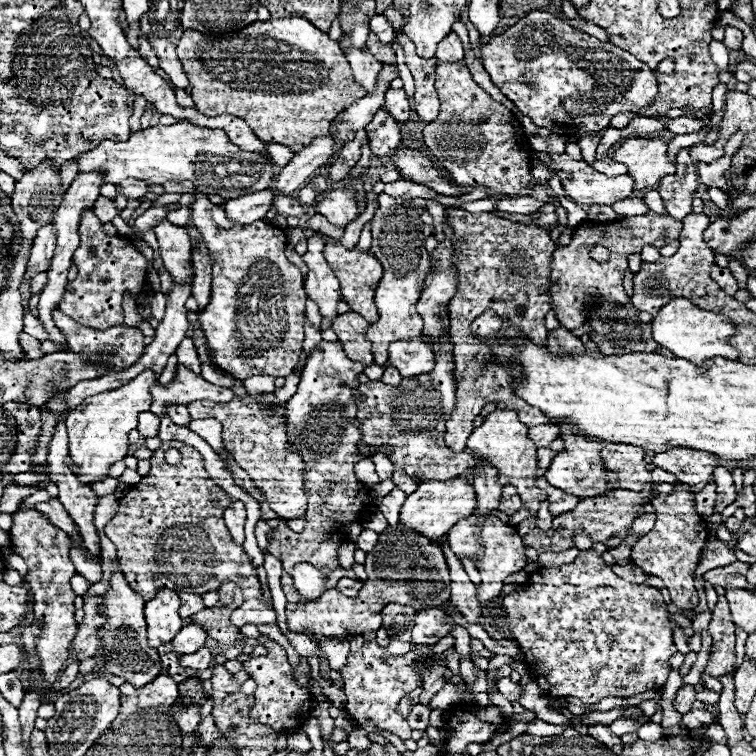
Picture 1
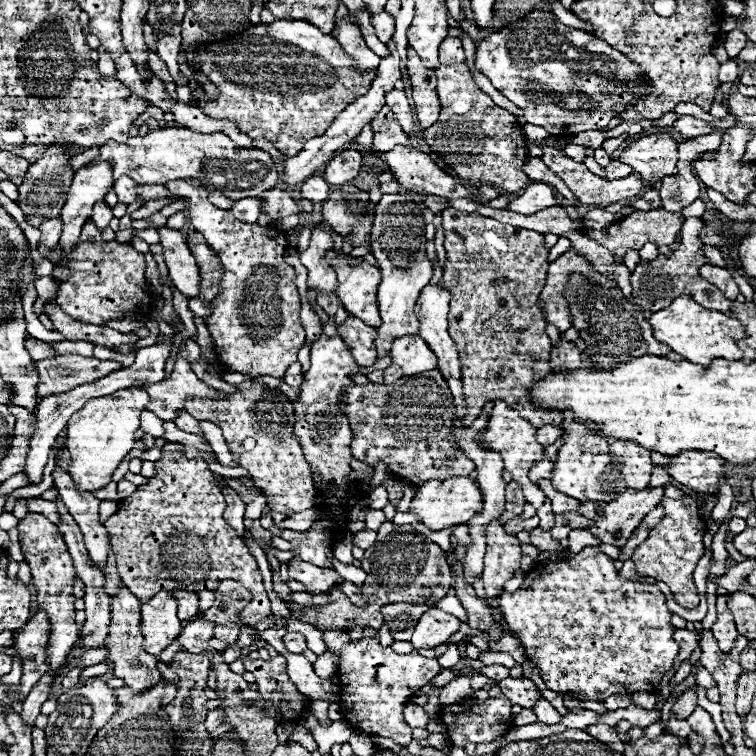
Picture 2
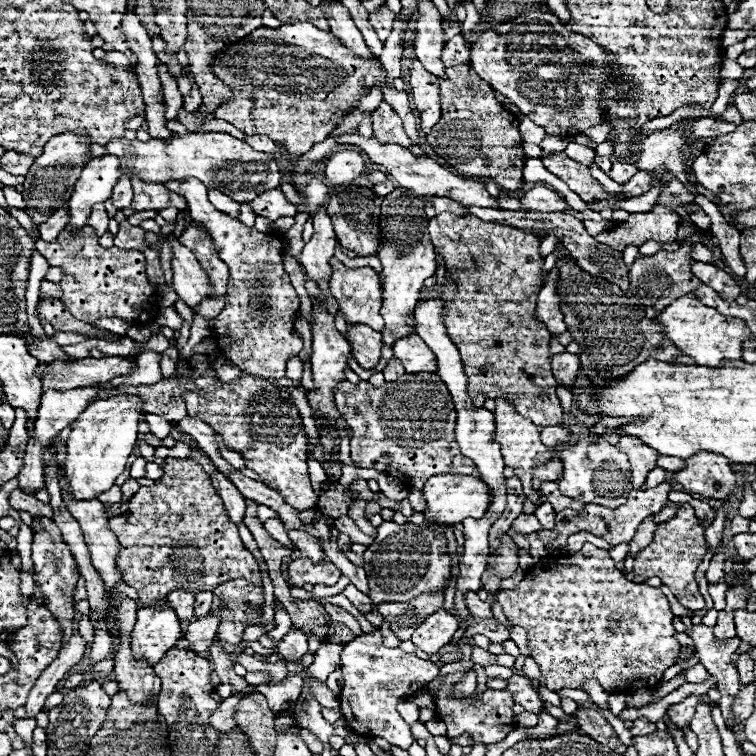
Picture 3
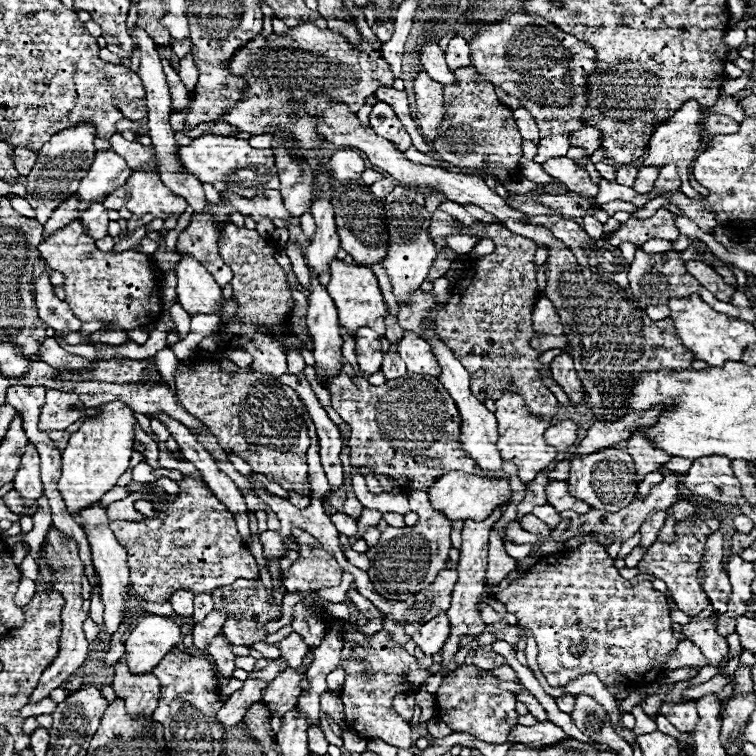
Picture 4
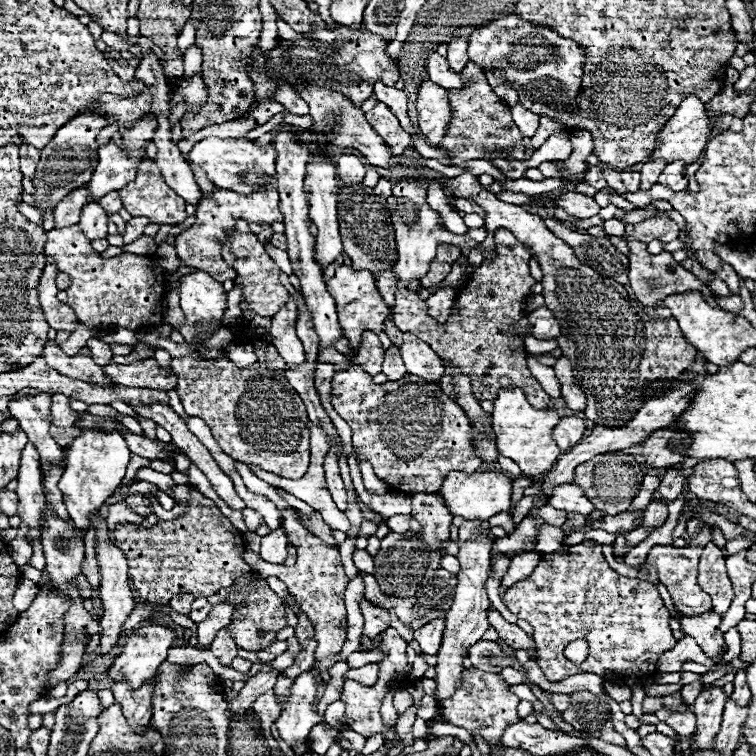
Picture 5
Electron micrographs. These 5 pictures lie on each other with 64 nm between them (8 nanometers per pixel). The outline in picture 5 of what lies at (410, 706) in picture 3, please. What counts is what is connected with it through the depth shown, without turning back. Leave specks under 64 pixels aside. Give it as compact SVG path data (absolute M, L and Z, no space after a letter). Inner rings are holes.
M406 690L394 694L394 708L398 714L404 714L410 706L412 706L412 696Z

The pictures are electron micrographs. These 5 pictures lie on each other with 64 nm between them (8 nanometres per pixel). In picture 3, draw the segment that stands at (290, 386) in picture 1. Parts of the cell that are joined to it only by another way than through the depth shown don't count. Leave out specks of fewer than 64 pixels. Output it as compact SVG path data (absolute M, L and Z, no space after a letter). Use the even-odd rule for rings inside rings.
M294 356L294 360L287 362L286 366L286 378L290 378L292 382L300 382L302 378L304 363L298 356Z

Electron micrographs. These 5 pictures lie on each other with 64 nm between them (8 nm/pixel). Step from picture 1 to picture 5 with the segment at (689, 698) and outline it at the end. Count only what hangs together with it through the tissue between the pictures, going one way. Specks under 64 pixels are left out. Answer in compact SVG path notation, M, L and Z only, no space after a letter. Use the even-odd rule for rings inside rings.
M660 708L656 712L656 716L660 720L664 720L666 724L670 724L676 730L676 734L680 734L680 736L692 736L694 730L696 730L696 714L690 712L690 710L686 710L686 712L672 712L668 708Z

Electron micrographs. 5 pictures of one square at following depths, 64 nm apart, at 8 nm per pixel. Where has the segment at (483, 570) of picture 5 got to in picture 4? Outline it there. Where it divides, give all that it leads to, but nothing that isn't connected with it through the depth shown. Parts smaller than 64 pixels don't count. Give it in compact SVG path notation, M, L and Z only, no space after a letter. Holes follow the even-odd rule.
M498 506L496 512L492 512L486 520L482 522L474 522L474 520L464 520L464 528L462 528L462 548L460 548L460 562L458 562L458 582L454 586L452 592L452 606L448 608L448 618L452 624L452 632L450 638L446 640L444 648L442 648L442 670L454 672L458 668L458 664L452 662L452 656L458 652L458 644L462 636L480 636L484 632L484 622L476 610L476 604L482 602L482 596L486 592L486 584L484 584L484 576L486 576L486 558L488 558L488 534L490 528L500 520L504 512L504 506Z

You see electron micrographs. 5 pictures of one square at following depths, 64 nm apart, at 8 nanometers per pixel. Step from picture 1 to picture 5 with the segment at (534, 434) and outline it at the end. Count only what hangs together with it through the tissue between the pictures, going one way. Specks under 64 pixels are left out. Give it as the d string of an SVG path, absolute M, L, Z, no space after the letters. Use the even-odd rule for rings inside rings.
M566 416L560 418L558 426L552 430L552 440L556 442L556 446L560 446L560 450L568 450L582 440L584 430L586 430L586 422L582 418Z

